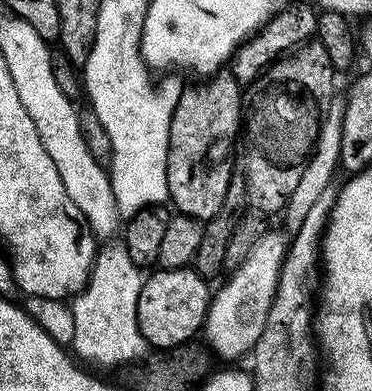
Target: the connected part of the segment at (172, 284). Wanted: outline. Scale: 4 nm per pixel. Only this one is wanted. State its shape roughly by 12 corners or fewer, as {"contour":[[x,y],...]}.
{"contour":[[155,268],[137,324],[159,352],[202,331],[213,293],[194,268]]}

